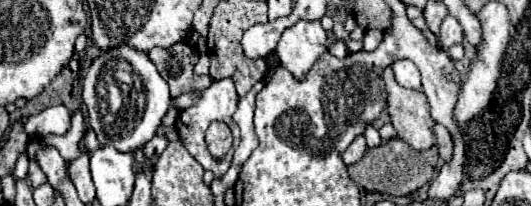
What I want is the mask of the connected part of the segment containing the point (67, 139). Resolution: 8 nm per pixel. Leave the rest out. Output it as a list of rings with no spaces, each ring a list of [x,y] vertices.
[[[76,111],[74,121],[72,121],[68,133],[64,133],[64,135],[61,136],[46,135],[46,137],[42,137],[40,141],[42,141],[42,143],[48,143],[48,145],[57,145],[57,150],[61,152],[61,156],[67,157],[67,162],[70,163],[82,154],[79,148],[79,142],[80,139],[82,139],[82,135],[84,135],[82,113]]]

